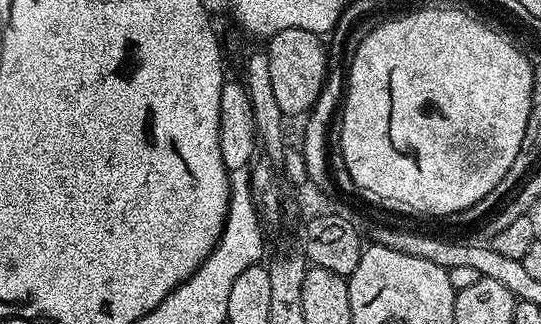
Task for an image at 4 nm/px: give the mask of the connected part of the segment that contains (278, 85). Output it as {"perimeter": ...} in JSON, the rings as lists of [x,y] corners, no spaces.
{"perimeter":[[[282,29],[267,40],[266,50],[270,61],[270,82],[274,85],[274,97],[282,113],[307,115],[318,101],[320,91],[326,86],[328,59],[324,56],[321,36],[306,29]]]}

